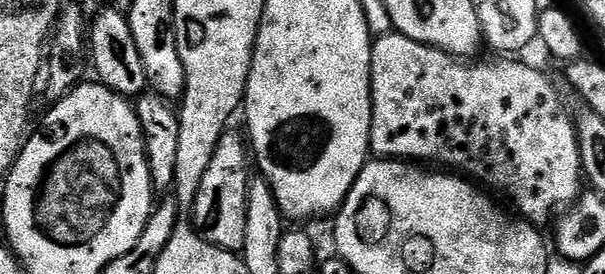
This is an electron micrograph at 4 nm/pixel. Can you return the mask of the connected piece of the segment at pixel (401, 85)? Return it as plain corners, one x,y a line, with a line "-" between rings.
389,33
375,38
370,48
370,96
372,97
370,150
375,156
384,159
400,159
403,161
426,161
422,159
431,159
434,163
443,163
446,166
443,168
453,169
466,177
473,177
479,184
487,183
487,185
482,185
489,188
491,192
499,191
500,194
507,195
514,202
515,209
513,208
513,210
521,218
542,229
545,228
544,225
550,218
553,220
559,212
571,206
584,187
581,150
578,147
575,116
572,114
571,109
569,111
566,108
566,103
562,100
561,93
554,88
553,81
544,72
537,71
534,67
525,67
524,64
517,63
514,60
517,58
514,57
494,58
498,59
486,59
483,63
474,63
478,61
459,61
447,51
441,51
423,43
417,43
397,33

